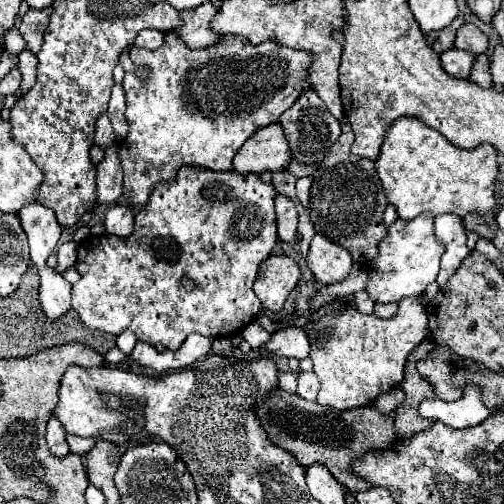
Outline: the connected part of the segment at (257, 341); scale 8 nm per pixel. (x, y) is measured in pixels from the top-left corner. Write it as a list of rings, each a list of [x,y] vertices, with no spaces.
[[[251,322],[251,324],[247,324],[245,328],[243,328],[243,338],[251,344],[251,348],[261,348],[261,346],[265,346],[269,340],[271,340],[271,332],[267,332],[267,330],[263,330],[257,322]]]

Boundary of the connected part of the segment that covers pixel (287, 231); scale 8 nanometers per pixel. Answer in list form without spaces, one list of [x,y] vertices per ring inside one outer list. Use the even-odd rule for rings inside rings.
[[[275,196],[275,210],[277,210],[277,228],[279,228],[279,238],[283,242],[293,242],[297,234],[297,210],[295,204],[283,196]]]

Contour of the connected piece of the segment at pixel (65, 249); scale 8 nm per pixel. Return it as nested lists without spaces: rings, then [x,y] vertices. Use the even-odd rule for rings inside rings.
[[[69,242],[69,244],[63,244],[57,252],[57,258],[59,258],[59,266],[57,266],[57,272],[63,272],[65,268],[73,266],[77,261],[78,244],[75,242]]]

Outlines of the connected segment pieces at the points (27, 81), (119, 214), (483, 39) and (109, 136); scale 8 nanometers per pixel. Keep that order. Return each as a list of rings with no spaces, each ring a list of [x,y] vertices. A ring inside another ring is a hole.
[[[23,52],[23,54],[19,56],[19,66],[17,66],[17,68],[21,70],[23,82],[21,82],[19,90],[15,92],[15,98],[21,98],[21,96],[25,96],[25,94],[31,90],[31,86],[35,84],[35,78],[37,78],[37,56],[31,54],[31,52]]]
[[[115,204],[107,216],[105,216],[105,230],[107,234],[115,234],[115,236],[127,236],[131,234],[133,230],[133,224],[135,224],[135,212],[133,208],[129,206],[121,206],[121,204]]]
[[[463,24],[457,30],[457,38],[455,38],[455,48],[463,48],[469,50],[471,54],[483,54],[487,52],[487,36],[475,26],[475,24]]]
[[[103,114],[99,120],[97,120],[97,132],[95,132],[95,144],[99,146],[111,146],[115,142],[115,134],[113,134],[113,128],[111,128],[111,122],[107,118],[107,114]]]

